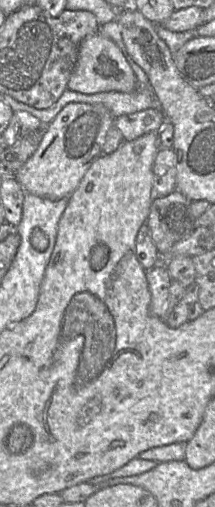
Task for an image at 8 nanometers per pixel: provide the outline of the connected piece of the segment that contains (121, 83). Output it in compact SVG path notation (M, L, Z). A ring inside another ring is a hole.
M99 31L81 41L77 62L68 81L67 89L83 94L109 91L131 93L136 87L135 73L114 41L104 37Z

